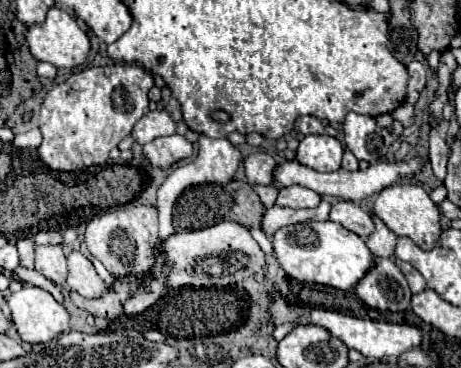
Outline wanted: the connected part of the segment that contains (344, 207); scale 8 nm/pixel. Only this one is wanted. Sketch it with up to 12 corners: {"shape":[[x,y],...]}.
{"shape":[[333,203],[329,219],[365,239],[375,229],[369,211]]}

